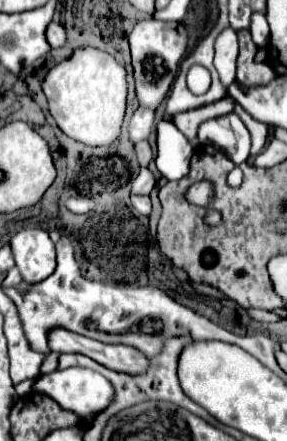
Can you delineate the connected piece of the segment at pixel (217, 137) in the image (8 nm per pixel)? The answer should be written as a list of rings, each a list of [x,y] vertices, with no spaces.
[[[235,113],[201,123],[199,141],[203,145],[213,143],[237,165],[245,163],[249,157],[251,137],[249,137],[247,127],[241,123],[241,119]]]

